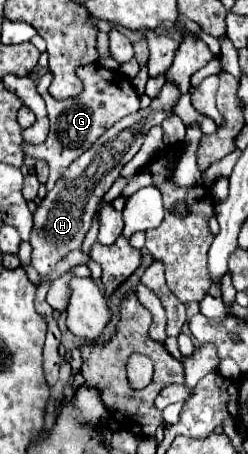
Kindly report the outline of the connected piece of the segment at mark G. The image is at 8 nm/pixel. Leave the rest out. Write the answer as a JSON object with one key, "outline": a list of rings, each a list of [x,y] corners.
{"outline":[[[100,64],[80,66],[76,70],[76,74],[84,86],[84,90],[80,92],[80,98],[70,98],[70,100],[52,98],[48,92],[52,74],[44,74],[36,86],[38,94],[46,102],[46,110],[48,110],[48,118],[50,118],[50,134],[48,134],[46,142],[40,146],[26,144],[24,154],[34,156],[34,158],[42,158],[48,162],[48,166],[50,166],[50,178],[46,182],[48,190],[52,190],[52,186],[62,176],[62,172],[80,154],[84,154],[94,144],[94,140],[100,138],[100,134],[104,134],[108,128],[112,128],[120,118],[124,118],[140,108],[140,96],[136,94],[132,82],[128,78],[124,78],[124,74],[114,72],[114,70],[106,70]]]}

